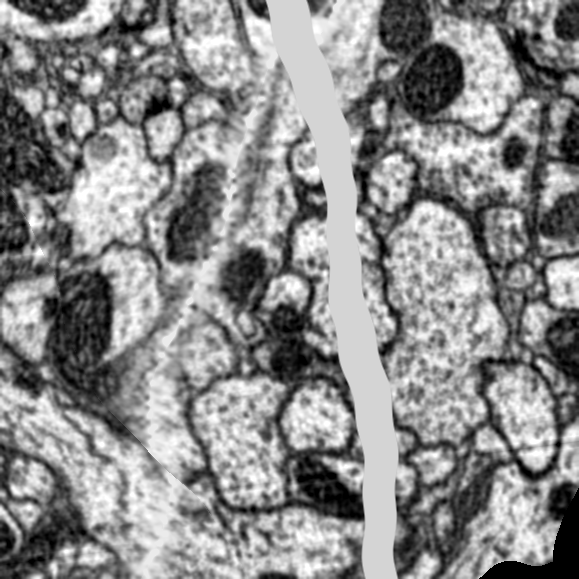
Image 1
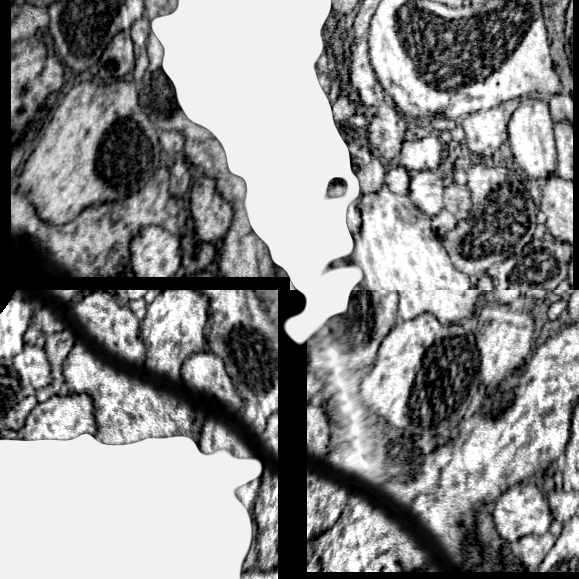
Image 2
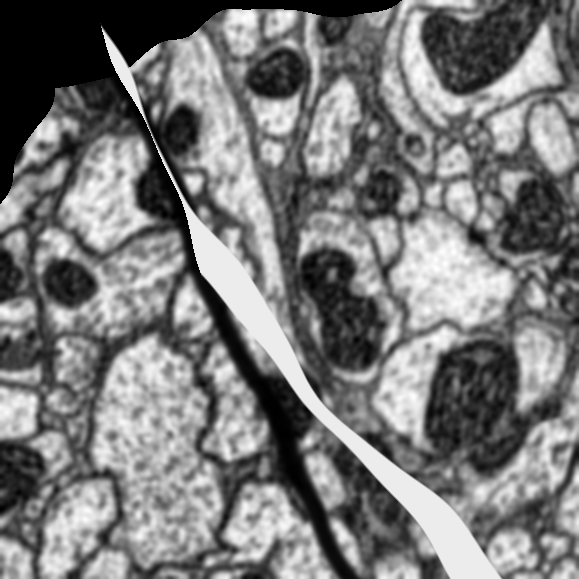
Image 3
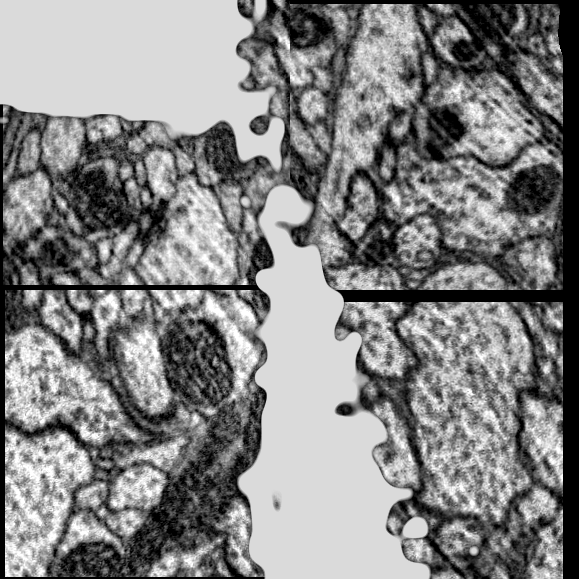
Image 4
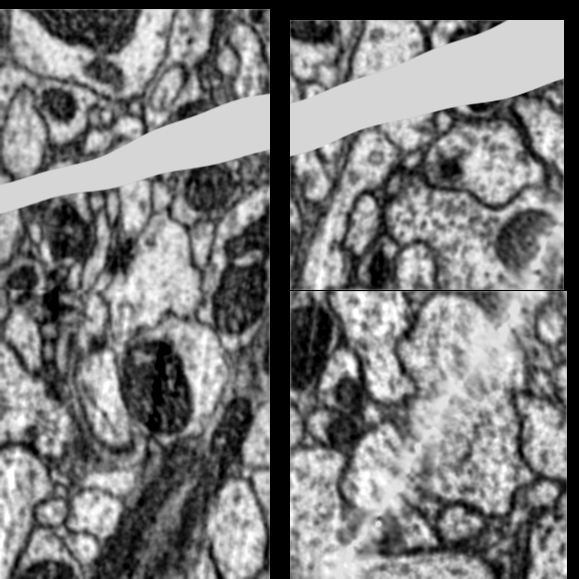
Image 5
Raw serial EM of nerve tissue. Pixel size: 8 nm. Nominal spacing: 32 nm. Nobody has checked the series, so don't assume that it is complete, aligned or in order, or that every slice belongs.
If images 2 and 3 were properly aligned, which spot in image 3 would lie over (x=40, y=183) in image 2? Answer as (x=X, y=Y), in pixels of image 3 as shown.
(x=77, y=217)

